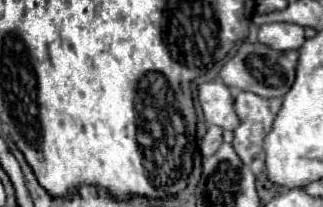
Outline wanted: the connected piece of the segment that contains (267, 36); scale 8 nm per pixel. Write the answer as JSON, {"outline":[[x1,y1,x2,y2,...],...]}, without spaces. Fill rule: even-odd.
{"outline":[[262,24,258,30,258,42,276,50,298,50,304,44,304,28,298,24]]}

